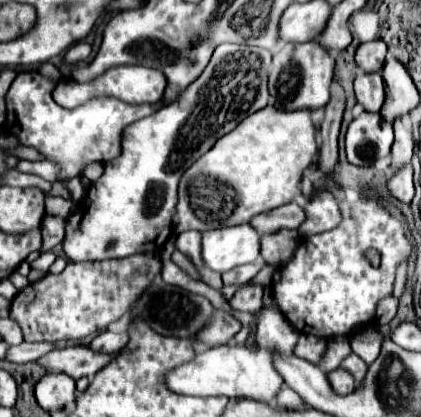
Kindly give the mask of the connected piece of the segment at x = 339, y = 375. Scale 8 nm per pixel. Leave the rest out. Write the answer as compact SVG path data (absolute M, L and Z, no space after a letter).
M336 369L336 371L330 371L328 373L328 381L334 389L334 393L338 395L348 395L350 391L354 391L354 379L348 371L344 369Z

